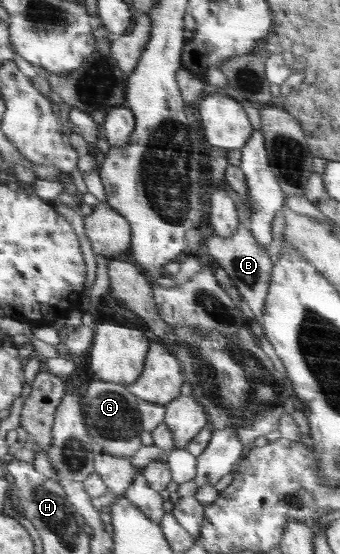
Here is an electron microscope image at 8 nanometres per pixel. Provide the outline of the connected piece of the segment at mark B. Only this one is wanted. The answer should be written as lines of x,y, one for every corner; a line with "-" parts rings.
239,225
237,231
228,237
215,233
205,241
203,247
205,253
213,256
215,265
226,270
228,278
234,283
256,319
262,315
265,312
264,301
268,301
266,291
269,291
270,271
273,271
273,267
268,250
256,241
249,226

